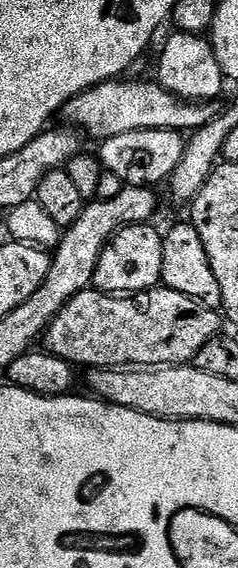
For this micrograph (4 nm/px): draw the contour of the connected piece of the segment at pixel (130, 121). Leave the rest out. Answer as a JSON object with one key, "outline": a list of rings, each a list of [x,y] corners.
{"outline":[[[110,80],[83,91],[65,105],[63,118],[73,128],[80,128],[86,135],[104,140],[111,136],[123,136],[123,132],[140,130],[180,130],[192,132],[211,124],[218,116],[219,106],[212,102],[189,102],[186,98],[167,92],[156,80]]]}

